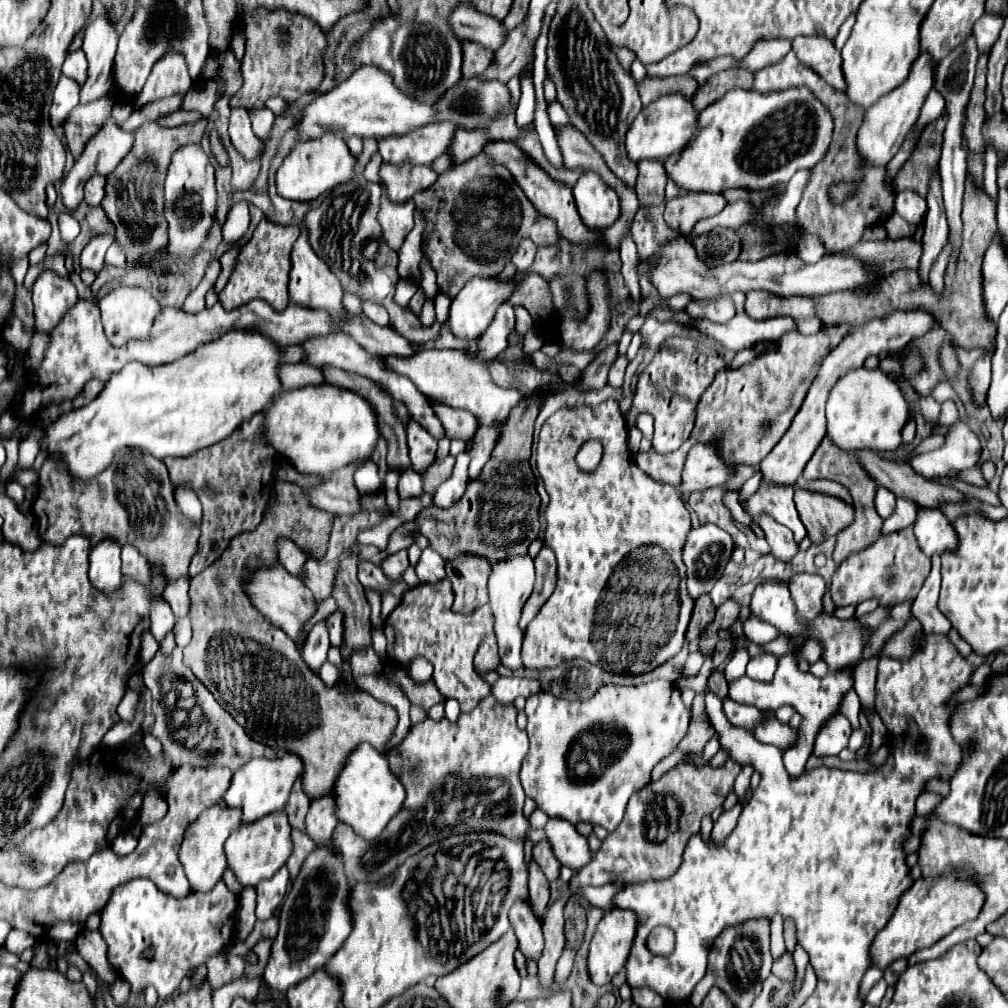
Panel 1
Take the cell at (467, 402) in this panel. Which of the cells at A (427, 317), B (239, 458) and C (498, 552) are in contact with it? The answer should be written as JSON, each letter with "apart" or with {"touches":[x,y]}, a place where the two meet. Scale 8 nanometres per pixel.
{"A":"apart","B":"apart","C":{"touches":[515,405]}}

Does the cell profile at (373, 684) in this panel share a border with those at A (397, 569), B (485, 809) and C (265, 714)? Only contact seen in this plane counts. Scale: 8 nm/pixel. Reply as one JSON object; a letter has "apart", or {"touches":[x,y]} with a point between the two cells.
{"A":"apart","B":{"touches":[400,742]},"C":{"touches":[385,704]}}

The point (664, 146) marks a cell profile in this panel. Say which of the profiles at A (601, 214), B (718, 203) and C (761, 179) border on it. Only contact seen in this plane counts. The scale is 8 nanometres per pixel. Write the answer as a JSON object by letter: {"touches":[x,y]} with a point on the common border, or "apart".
{"A":"apart","B":"apart","C":{"touches":[689,141]}}

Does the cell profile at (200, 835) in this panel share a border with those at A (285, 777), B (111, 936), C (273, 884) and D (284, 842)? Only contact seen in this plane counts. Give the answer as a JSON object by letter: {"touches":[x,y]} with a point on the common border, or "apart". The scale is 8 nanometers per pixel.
{"A":{"touches":[234,807]},"B":{"touches":[208,890]},"C":"apart","D":{"touches":[225,843]}}

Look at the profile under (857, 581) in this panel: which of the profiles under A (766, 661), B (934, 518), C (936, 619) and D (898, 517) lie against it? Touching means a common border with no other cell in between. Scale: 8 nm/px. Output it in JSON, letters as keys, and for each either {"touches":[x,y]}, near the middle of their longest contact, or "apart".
{"A":"apart","B":{"touches":[918,544]},"C":{"touches":[925,579]},"D":{"touches":[896,530]}}

